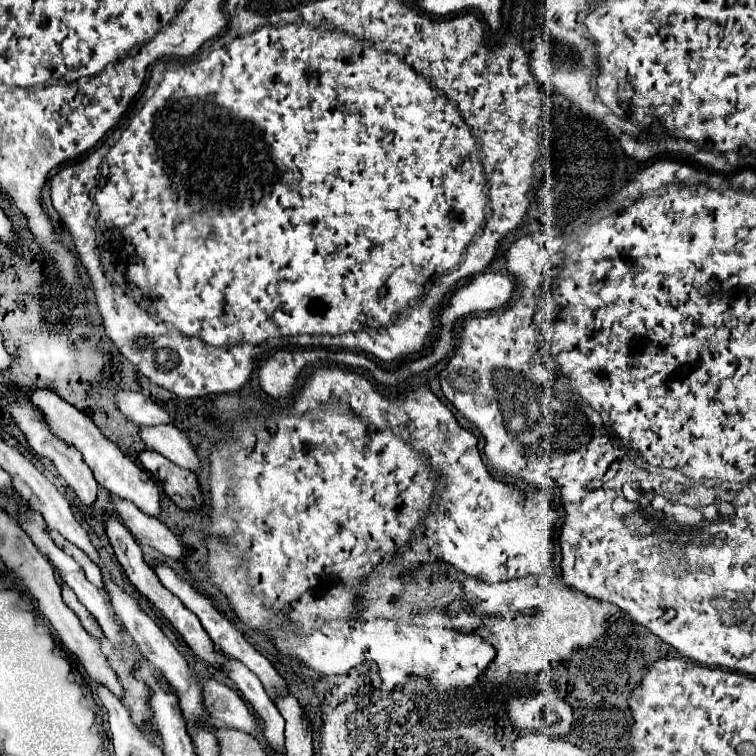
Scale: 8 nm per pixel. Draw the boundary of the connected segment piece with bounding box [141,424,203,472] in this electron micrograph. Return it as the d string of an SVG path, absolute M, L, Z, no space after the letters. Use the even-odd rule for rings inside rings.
M161 424L161 426L153 426L141 428L141 438L147 444L147 448L163 454L165 458L169 458L173 464L191 470L191 472L201 472L203 464L195 452L195 448L189 442L189 436L179 430L177 426L171 424Z

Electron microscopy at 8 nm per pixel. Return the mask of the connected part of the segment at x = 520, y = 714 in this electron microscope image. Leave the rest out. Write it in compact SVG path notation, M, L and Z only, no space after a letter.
M551 686L531 698L513 698L509 718L525 732L551 732L555 738L567 736L573 728L571 706Z

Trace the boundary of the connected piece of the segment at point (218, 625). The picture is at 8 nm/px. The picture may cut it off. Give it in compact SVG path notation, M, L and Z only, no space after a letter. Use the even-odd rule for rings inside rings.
M165 562L155 566L155 574L159 576L161 584L163 584L169 592L173 592L177 598L181 598L181 602L183 602L191 612L195 612L195 616L201 620L205 632L209 634L209 638L215 642L217 648L221 648L221 650L227 652L229 656L241 660L251 672L255 672L255 674L259 676L259 680L263 682L265 690L267 690L267 694L269 694L269 698L277 698L279 694L285 694L285 692L287 692L287 688L285 688L285 680L277 674L277 670L271 666L271 662L269 662L263 654L259 654L259 652L257 652L257 650L245 640L245 636L235 628L235 624L231 624L231 622L225 618L225 614L221 614L221 612L213 606L213 602L211 602L207 596L199 594L199 592L197 592L187 580L183 580L183 578L181 578L181 576L179 576L169 564L165 564Z

